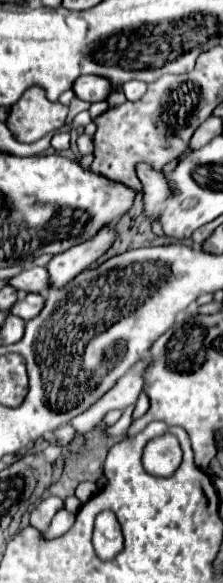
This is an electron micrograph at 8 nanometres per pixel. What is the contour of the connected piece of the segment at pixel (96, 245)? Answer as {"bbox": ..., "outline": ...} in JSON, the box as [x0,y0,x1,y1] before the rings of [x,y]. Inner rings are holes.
{"bbox":[48,226,118,286],"outline":[[[104,226],[100,234],[90,238],[88,242],[82,242],[80,246],[74,246],[72,250],[66,250],[62,254],[56,254],[48,262],[48,272],[50,272],[50,282],[52,286],[64,286],[84,270],[88,270],[100,256],[108,252],[110,246],[114,246],[118,238],[118,232],[112,226]]]}

